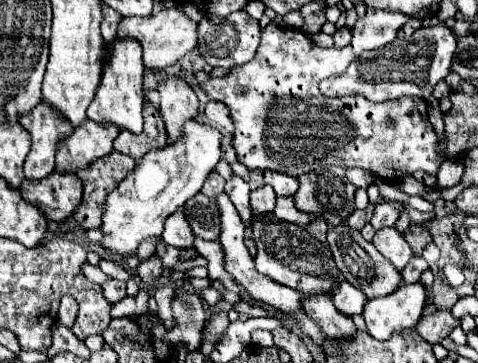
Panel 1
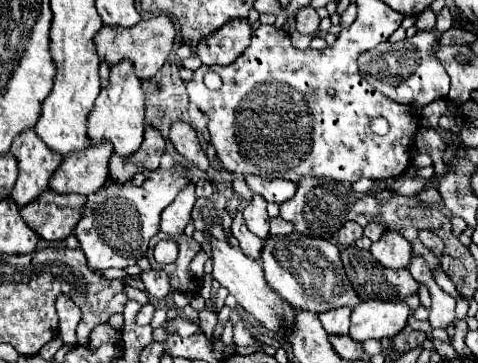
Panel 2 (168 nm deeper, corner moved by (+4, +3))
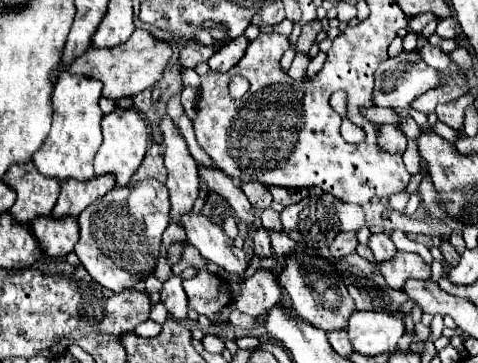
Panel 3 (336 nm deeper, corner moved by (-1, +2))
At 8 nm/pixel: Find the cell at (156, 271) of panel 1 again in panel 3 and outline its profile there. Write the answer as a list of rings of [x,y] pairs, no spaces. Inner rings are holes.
[[[178,275],[170,277],[164,283],[164,291],[160,293],[160,297],[174,319],[186,319],[188,303],[186,303],[186,293],[182,289],[182,277],[178,277]]]

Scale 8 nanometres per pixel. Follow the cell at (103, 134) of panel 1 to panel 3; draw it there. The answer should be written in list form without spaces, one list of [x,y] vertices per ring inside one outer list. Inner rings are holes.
[[[104,175],[102,179],[90,179],[86,183],[78,183],[76,179],[66,179],[60,183],[60,197],[50,215],[54,219],[76,217],[90,203],[94,203],[98,197],[106,195],[114,187],[116,183],[114,179],[110,179],[110,175]]]

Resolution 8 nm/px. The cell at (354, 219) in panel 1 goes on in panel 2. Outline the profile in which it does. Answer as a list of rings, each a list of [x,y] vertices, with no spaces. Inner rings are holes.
[[[349,220],[349,222],[339,230],[339,246],[351,246],[351,244],[355,244],[355,240],[361,238],[361,236],[363,236],[363,228],[361,228],[357,222]]]

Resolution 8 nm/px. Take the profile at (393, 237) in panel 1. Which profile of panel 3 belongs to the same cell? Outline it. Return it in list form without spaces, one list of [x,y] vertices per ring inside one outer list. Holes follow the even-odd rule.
[[[396,253],[396,257],[390,263],[380,265],[380,271],[392,289],[404,289],[404,283],[408,279],[432,277],[428,263],[424,263],[422,257],[416,253]]]

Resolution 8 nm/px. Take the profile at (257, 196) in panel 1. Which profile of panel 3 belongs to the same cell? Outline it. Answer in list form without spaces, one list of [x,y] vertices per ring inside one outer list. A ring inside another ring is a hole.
[[[266,229],[264,231],[254,231],[252,233],[252,241],[254,241],[254,251],[260,259],[264,257],[272,257],[272,247],[270,247],[270,239],[266,239]]]

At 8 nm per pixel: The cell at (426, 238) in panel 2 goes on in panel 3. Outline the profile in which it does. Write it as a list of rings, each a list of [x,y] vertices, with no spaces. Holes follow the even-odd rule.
[[[442,241],[440,243],[440,251],[442,251],[442,255],[444,255],[444,259],[450,263],[450,265],[456,265],[458,261],[460,261],[460,255],[458,255],[458,251],[448,243],[448,241]]]

